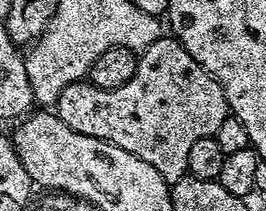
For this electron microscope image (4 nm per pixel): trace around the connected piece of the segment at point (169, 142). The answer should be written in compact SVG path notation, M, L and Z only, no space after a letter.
M162 36L143 50L139 55L130 84L122 84L122 88L113 90L100 90L87 80L75 82L70 84L70 88L62 91L62 96L58 96L54 112L66 124L70 124L74 132L82 132L82 136L94 136L98 140L106 140L138 156L138 160L146 160L146 164L150 164L150 168L154 168L154 172L158 172L158 176L162 176L162 180L166 180L169 184L188 174L190 147L203 138L214 138L222 120L230 117L224 89L172 36Z

